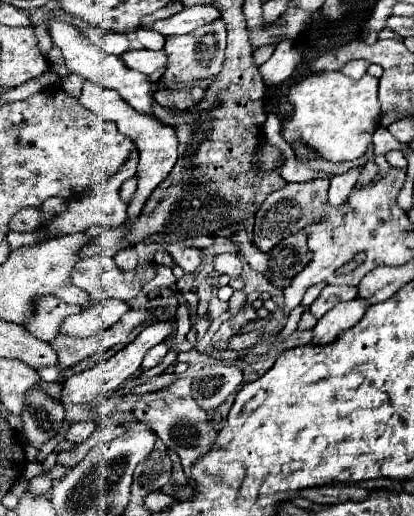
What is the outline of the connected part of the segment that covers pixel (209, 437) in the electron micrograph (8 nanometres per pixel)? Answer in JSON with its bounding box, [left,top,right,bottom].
[135,378,217,476]

